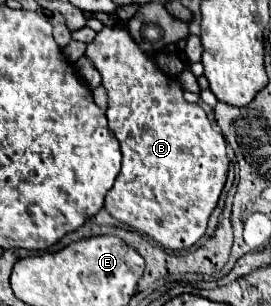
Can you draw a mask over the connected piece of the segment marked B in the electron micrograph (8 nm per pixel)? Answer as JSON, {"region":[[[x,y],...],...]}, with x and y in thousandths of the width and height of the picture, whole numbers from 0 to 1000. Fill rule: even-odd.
{"region":[[[380,85],[351,131],[321,144],[314,183],[343,203],[373,242],[373,281],[395,294],[402,425],[446,471],[454,542],[417,601],[417,621],[387,641],[387,686],[439,725],[491,752],[565,778],[616,817],[705,810],[764,752],[764,719],[801,673],[808,634],[838,588],[838,471],[823,438],[771,399],[756,359],[734,340],[697,340],[675,320],[661,268],[601,242],[572,203],[483,131],[454,85]]]}

